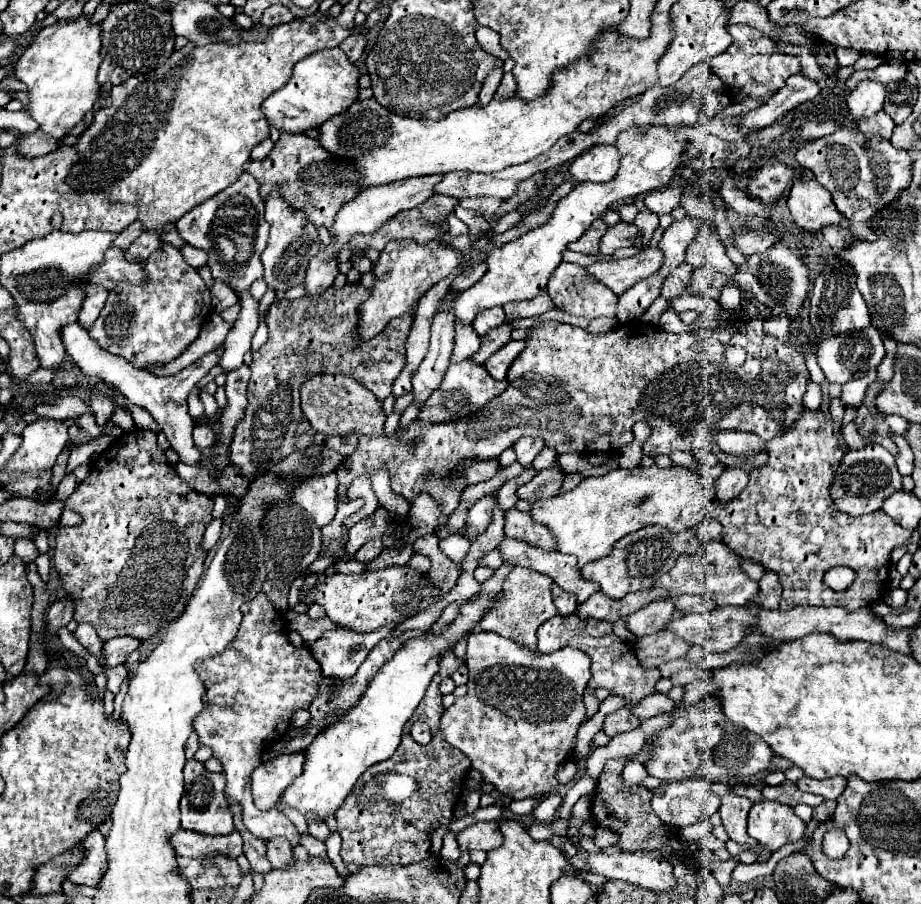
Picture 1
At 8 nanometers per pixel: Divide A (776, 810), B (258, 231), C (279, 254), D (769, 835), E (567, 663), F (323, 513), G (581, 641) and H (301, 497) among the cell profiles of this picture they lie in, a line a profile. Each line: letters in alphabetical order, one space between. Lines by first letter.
A D
B
C
E
F H
G

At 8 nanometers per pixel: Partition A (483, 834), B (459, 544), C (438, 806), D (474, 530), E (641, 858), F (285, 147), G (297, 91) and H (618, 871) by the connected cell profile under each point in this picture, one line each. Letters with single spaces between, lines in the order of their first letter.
A
B
C
D
E H
F
G

